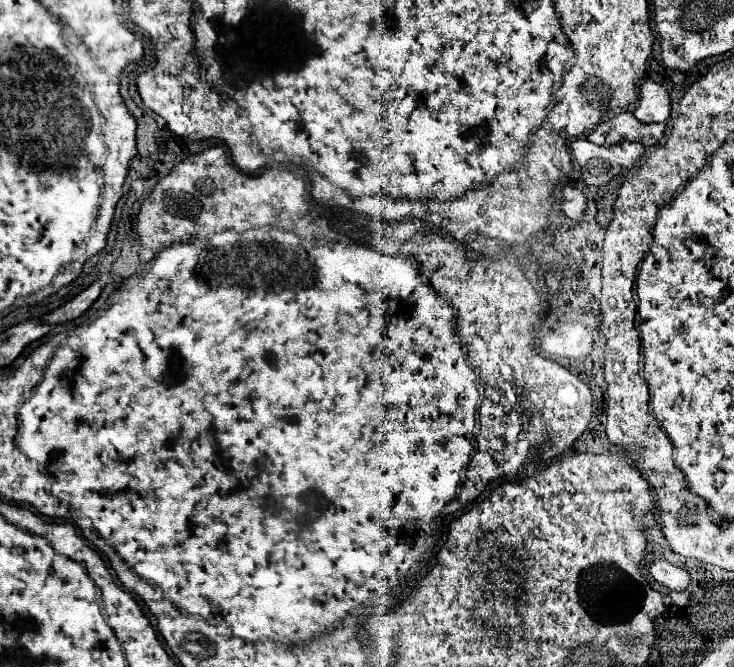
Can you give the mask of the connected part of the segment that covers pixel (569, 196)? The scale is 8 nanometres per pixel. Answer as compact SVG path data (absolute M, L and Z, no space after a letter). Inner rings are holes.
M563 187L561 189L561 207L563 207L563 213L569 217L569 219L581 219L585 215L585 209L587 209L587 197L581 189L577 187Z

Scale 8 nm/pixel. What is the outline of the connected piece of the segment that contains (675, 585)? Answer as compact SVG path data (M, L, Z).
M663 559L651 565L651 575L655 577L655 581L669 587L671 591L685 591L691 585L691 577L685 569L675 567Z

